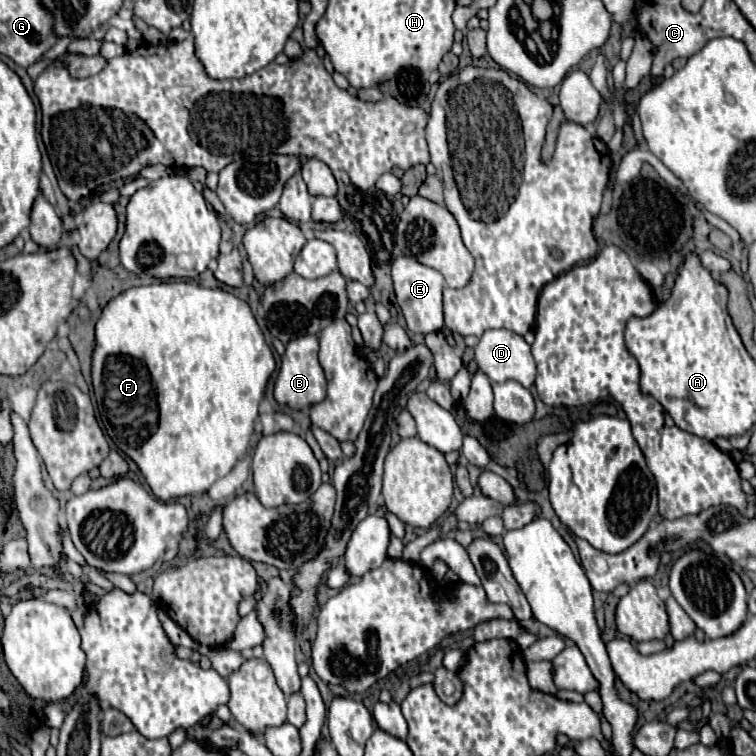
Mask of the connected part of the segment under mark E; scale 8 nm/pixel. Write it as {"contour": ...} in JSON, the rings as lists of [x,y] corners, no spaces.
{"contour":[[[400,255],[392,263],[392,281],[394,281],[396,299],[404,313],[404,319],[408,323],[408,329],[414,333],[422,333],[422,335],[426,335],[430,331],[440,331],[440,327],[444,325],[444,317],[442,317],[444,277],[436,269],[426,267],[406,255]]]}

